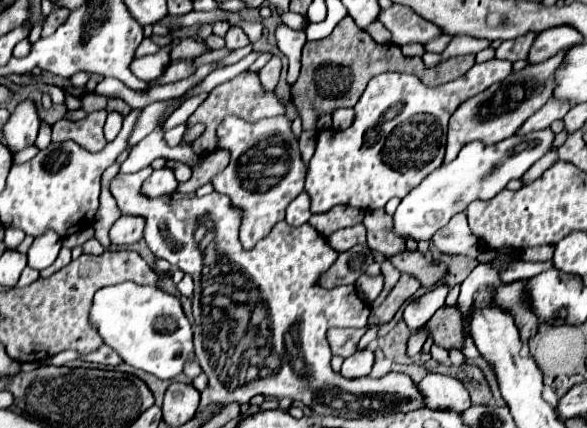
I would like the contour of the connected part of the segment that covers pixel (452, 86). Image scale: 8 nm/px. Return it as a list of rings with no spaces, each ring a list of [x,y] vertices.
[[[490,59],[438,87],[426,87],[418,77],[406,73],[374,77],[354,107],[354,123],[344,131],[322,129],[318,133],[316,153],[306,175],[312,213],[328,211],[334,205],[374,211],[382,209],[392,197],[406,197],[430,171],[442,165],[448,119],[456,107],[492,83],[506,79],[512,71],[510,61]]]

